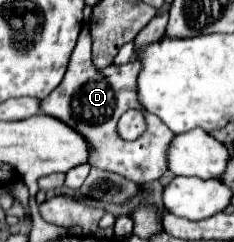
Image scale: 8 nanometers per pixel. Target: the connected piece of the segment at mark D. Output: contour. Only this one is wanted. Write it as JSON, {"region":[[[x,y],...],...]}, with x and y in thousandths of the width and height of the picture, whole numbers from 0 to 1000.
{"region":[[[359,103],[333,186],[299,236],[299,277],[265,343],[197,409],[171,417],[171,467],[256,492],[368,574],[368,591],[385,599],[385,665],[376,665],[385,682],[427,690],[444,707],[487,707],[556,748],[624,764],[641,748],[684,740],[718,707],[709,607],[726,599],[744,550],[667,475],[632,475],[632,533],[581,583],[504,574],[496,508],[513,475],[538,467],[547,450],[590,450],[581,326],[590,326],[590,252],[521,277],[470,269],[436,293],[393,269],[385,136],[376,112]]]}

